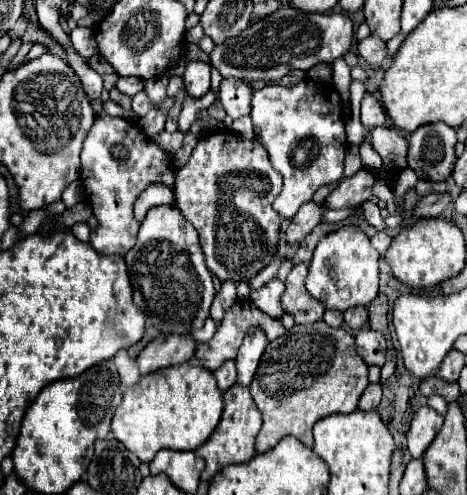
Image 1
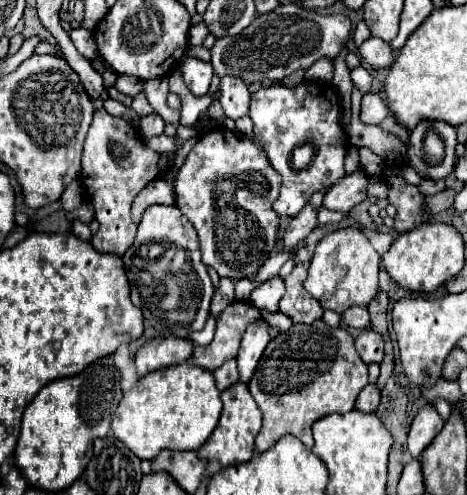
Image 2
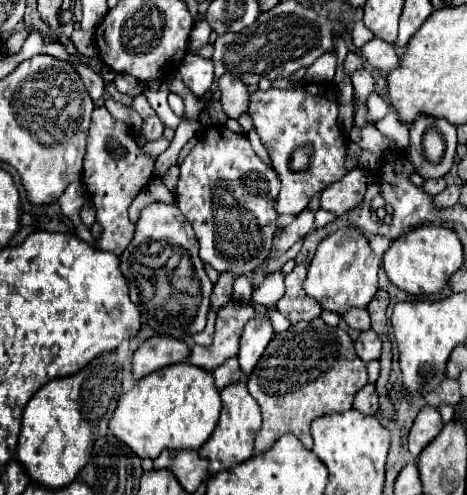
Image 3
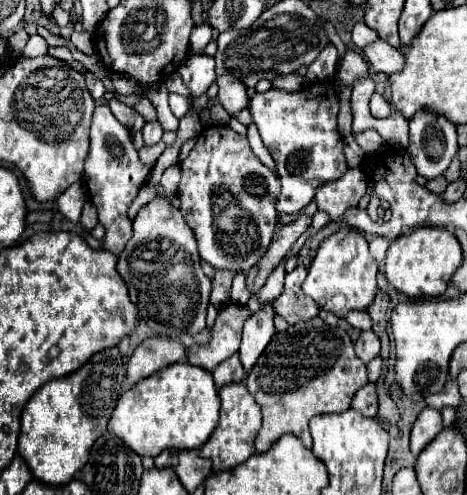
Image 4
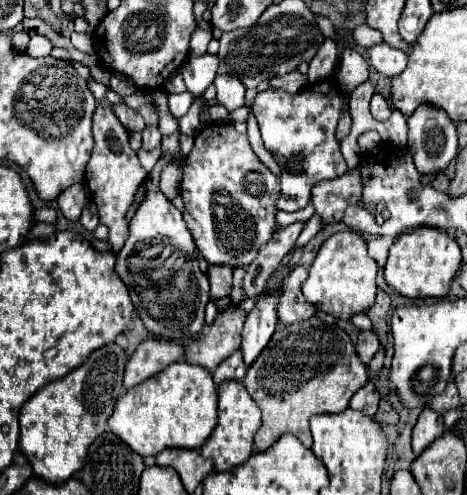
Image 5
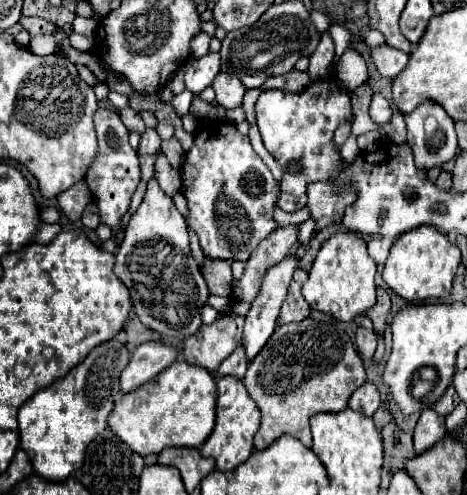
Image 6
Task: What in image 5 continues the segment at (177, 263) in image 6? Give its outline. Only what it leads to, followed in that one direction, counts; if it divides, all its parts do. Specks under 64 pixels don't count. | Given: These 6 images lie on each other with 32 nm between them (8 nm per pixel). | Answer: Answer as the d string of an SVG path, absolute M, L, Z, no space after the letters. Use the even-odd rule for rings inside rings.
M163 153L146 182L146 198L130 220L128 238L116 256L116 274L128 286L132 304L144 326L166 340L182 342L204 326L204 306L210 300L210 286L198 266L192 234L182 212L159 188L161 169L171 162L172 156Z

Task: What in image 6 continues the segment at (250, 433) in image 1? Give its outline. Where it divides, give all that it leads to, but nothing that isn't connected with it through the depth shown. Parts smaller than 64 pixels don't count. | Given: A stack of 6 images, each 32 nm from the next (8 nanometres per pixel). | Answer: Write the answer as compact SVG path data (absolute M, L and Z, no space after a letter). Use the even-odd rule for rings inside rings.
M220 376L216 378L218 388L218 412L216 412L216 426L208 440L202 446L202 454L216 460L218 470L232 470L238 464L242 464L254 450L252 438L260 426L260 412L256 402L246 392L242 380L234 376Z

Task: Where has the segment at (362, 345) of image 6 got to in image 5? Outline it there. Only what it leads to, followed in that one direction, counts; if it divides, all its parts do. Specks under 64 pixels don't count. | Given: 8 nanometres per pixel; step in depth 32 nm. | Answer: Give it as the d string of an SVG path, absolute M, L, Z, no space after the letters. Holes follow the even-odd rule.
M360 330L358 334L358 342L356 342L356 352L362 358L364 364L368 364L372 360L372 356L378 350L378 336L372 330Z

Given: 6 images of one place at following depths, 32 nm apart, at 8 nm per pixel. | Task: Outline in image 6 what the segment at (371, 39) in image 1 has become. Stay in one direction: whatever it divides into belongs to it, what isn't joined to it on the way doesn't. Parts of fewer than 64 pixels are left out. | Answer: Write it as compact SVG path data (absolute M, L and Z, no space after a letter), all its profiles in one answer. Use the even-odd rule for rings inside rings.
M382 46L382 48L372 50L372 60L374 60L374 64L382 76L394 78L406 68L408 54L396 50L392 46Z

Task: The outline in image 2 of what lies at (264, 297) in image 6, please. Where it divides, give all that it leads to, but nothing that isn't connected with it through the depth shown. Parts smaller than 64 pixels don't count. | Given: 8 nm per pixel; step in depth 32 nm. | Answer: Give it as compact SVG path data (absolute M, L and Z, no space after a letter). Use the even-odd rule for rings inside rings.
M254 320L246 332L244 332L244 338L242 338L242 344L240 344L240 352L236 356L238 360L238 370L240 370L240 380L242 382L248 382L264 348L268 346L270 342L270 326L264 322L264 320Z

